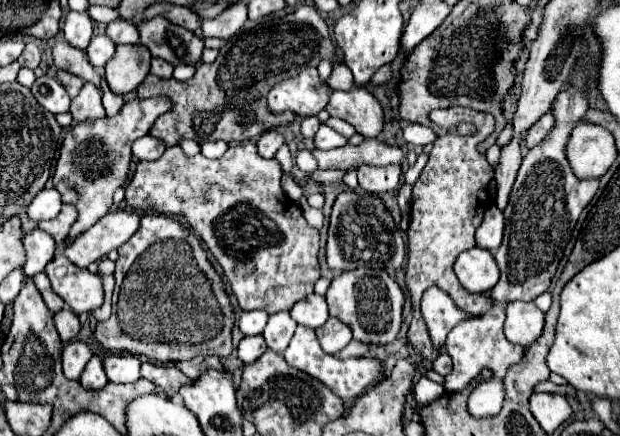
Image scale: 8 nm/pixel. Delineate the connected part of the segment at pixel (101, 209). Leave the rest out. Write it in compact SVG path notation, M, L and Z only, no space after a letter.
M152 97L144 101L134 99L124 103L122 111L116 117L76 123L66 133L64 145L60 149L60 159L54 171L54 187L60 189L64 203L70 203L78 209L78 219L72 225L68 233L68 241L64 241L64 245L70 245L80 233L90 229L100 217L104 217L110 211L112 195L116 187L124 185L128 177L132 143L138 137L144 137L150 131L152 123L170 109L172 105L164 97Z

